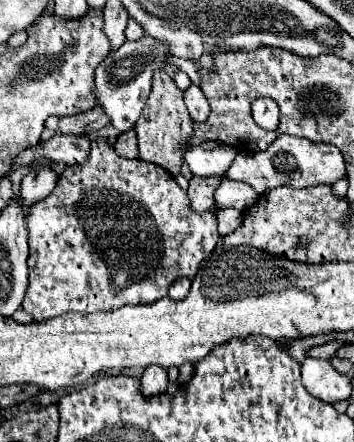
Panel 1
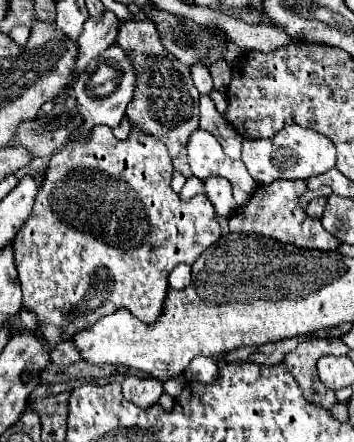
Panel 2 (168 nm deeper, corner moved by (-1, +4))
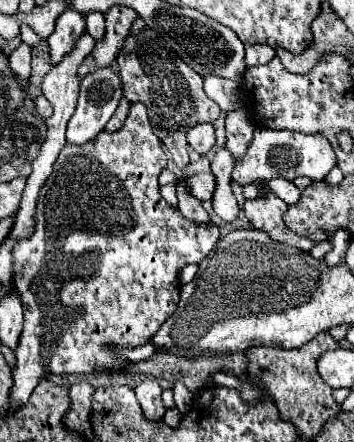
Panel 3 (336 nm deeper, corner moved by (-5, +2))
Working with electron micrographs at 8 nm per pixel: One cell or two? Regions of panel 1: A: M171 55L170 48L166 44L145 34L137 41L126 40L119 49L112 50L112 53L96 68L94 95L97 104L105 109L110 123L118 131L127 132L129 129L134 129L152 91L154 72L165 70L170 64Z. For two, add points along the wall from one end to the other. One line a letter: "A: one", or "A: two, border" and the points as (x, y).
A: one

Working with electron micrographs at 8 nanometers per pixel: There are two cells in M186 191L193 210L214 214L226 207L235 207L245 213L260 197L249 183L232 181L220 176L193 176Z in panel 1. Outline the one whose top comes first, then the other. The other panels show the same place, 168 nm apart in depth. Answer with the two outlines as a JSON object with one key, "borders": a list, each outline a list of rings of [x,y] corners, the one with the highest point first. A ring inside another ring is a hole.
{"borders":[[[[193,176],[189,180],[189,188],[186,190],[193,210],[217,214],[215,192],[217,192],[220,183],[222,183],[220,176]]],[[[222,178],[222,183],[217,188],[217,192],[215,192],[218,210],[235,207],[235,209],[244,213],[253,207],[259,197],[257,191],[254,191],[254,187],[250,187],[249,183],[232,181],[227,178]]]]}

